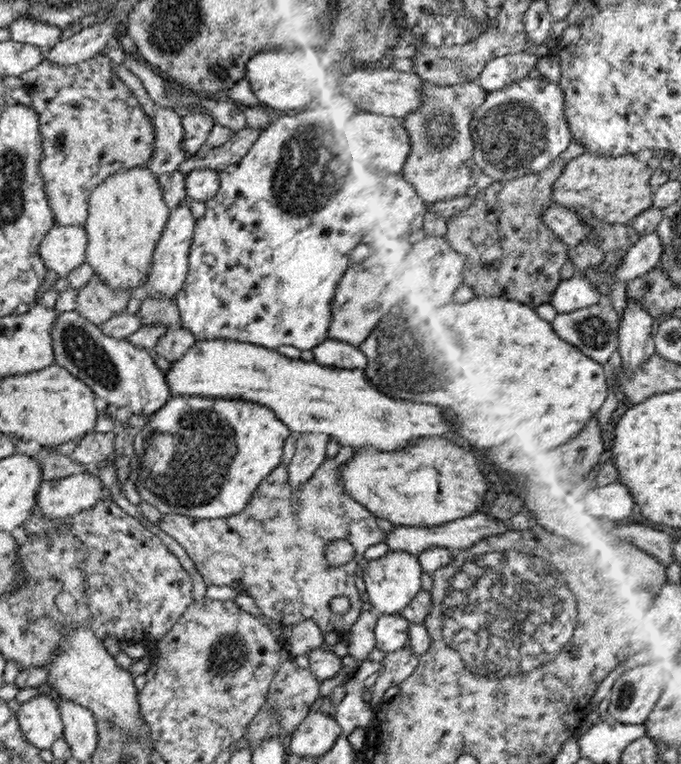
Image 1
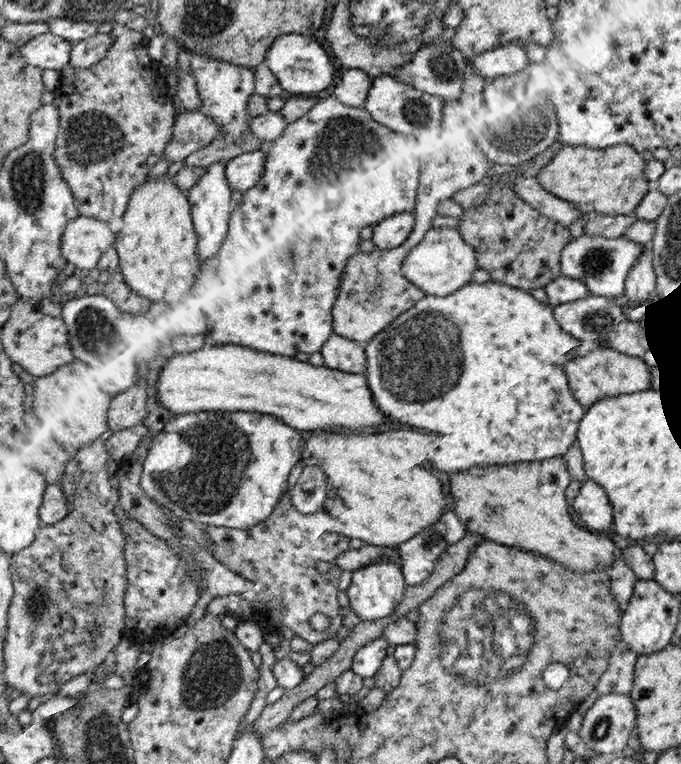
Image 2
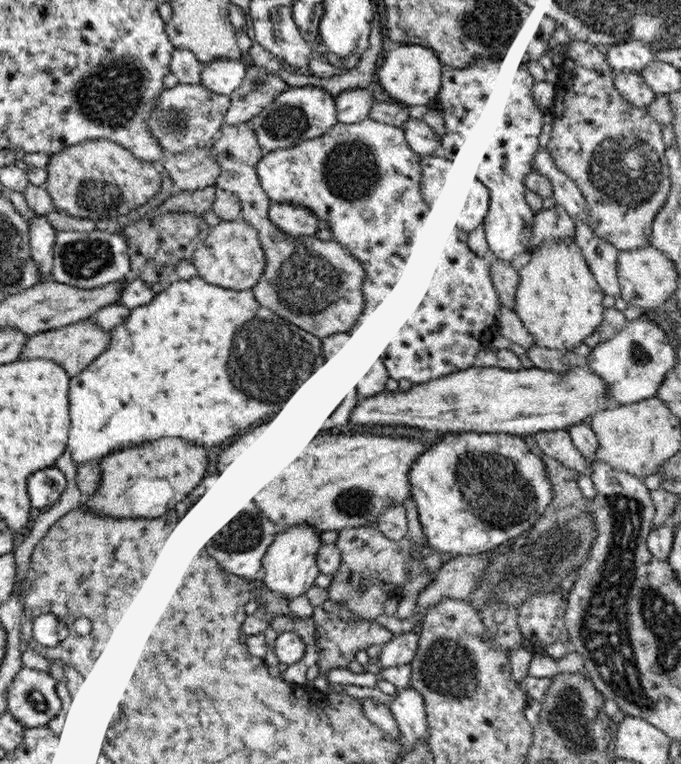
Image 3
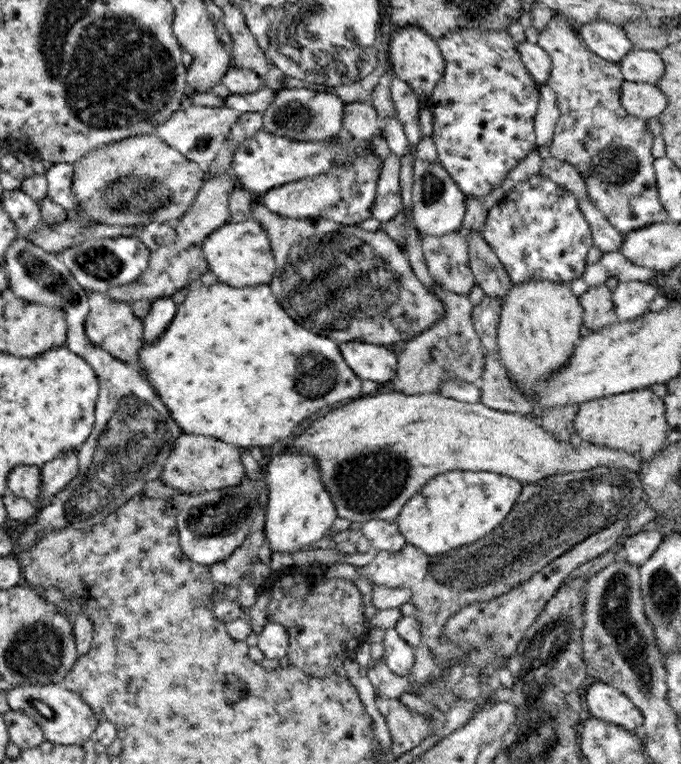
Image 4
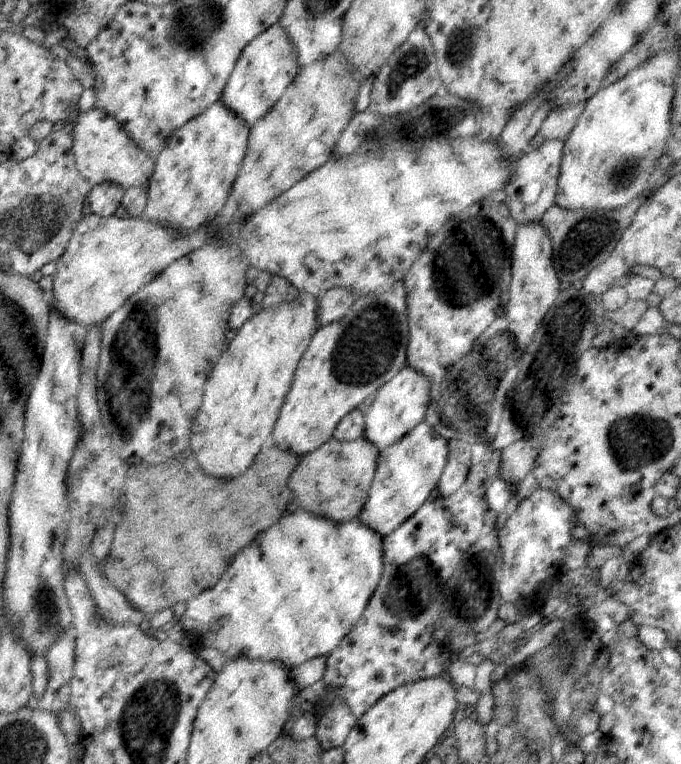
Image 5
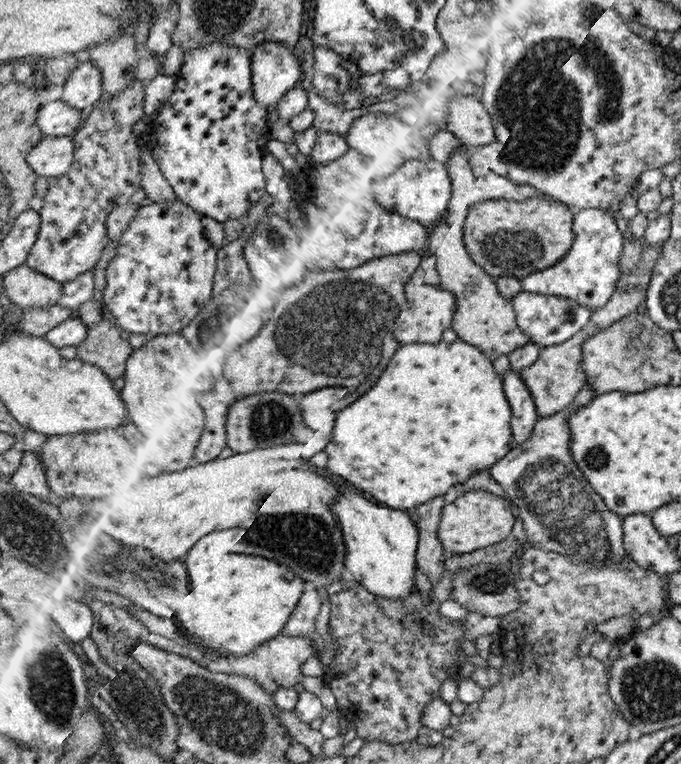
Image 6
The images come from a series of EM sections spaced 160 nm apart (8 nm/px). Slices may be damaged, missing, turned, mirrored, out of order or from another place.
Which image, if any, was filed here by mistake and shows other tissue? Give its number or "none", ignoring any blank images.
5

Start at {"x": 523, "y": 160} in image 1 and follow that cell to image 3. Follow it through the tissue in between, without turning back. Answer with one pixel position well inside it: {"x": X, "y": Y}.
{"x": 186, "y": 117}

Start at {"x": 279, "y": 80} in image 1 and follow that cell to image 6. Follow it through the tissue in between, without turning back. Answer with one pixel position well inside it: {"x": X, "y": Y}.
{"x": 275, "y": 70}

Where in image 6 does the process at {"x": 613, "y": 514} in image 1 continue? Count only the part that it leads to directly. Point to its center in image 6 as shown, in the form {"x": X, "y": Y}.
{"x": 674, "y": 519}

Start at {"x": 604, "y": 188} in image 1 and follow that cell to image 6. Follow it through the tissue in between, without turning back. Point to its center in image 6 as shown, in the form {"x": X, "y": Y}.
{"x": 511, "y": 240}

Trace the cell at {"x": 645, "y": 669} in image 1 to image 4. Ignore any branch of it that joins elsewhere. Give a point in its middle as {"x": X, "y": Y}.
{"x": 65, "y": 720}

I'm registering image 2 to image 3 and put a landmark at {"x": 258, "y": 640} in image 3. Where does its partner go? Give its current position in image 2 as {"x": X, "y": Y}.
{"x": 404, "y": 647}

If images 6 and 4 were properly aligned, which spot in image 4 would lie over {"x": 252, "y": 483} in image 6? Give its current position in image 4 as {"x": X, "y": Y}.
{"x": 450, "y": 430}

